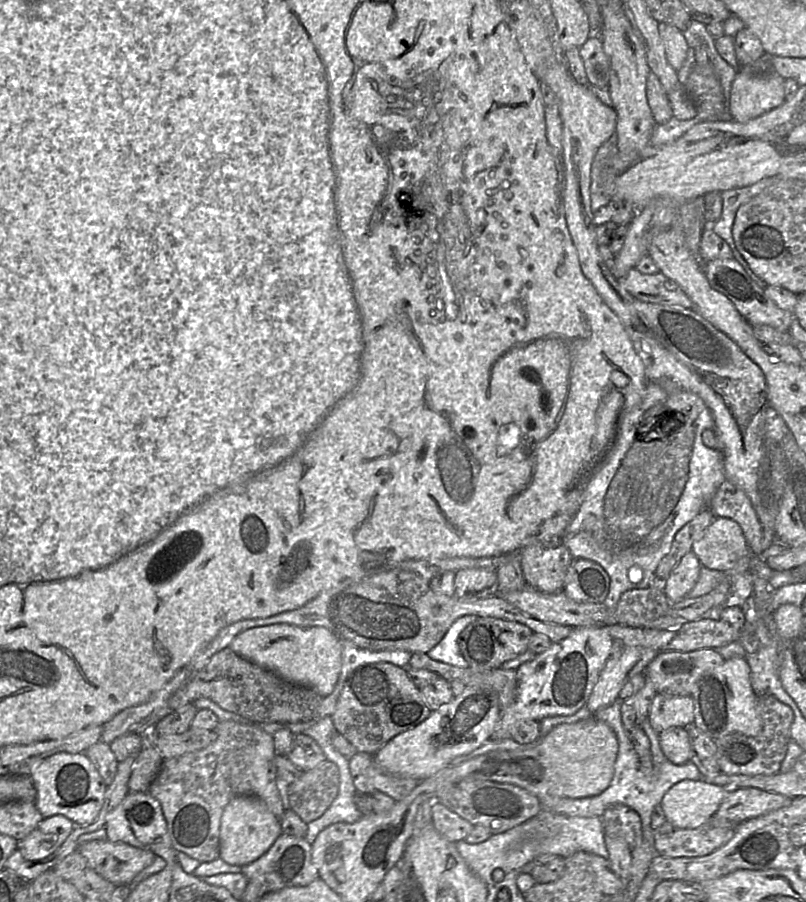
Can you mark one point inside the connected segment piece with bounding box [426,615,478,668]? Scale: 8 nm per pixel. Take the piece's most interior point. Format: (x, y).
(447, 651)

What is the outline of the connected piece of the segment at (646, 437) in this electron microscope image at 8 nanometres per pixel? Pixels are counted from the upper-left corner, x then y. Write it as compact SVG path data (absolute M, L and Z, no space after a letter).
M647 381L641 403L621 416L615 439L602 461L593 469L593 473L586 486L583 502L568 525L562 536L562 543L569 550L573 559L583 558L599 564L608 574L610 579L609 591L603 604L614 611L621 595L633 589L645 589L652 586L655 570L661 559L670 551L675 534L701 510L709 508L709 502L726 479L723 470L723 454L718 449L718 438L715 432L714 417L710 409L700 396L686 390L667 392L662 385Z

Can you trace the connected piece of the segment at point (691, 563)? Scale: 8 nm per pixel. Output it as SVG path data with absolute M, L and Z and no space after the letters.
M690 551L685 554L670 572L663 587L668 602L675 603L684 599L693 589L699 577L700 563Z

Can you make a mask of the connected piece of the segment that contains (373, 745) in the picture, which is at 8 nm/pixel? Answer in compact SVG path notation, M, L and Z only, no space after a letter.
M381 662L359 667L347 677L331 717L336 731L345 737L357 752L374 754L396 735L422 723L431 712L420 690L408 677L406 669Z

